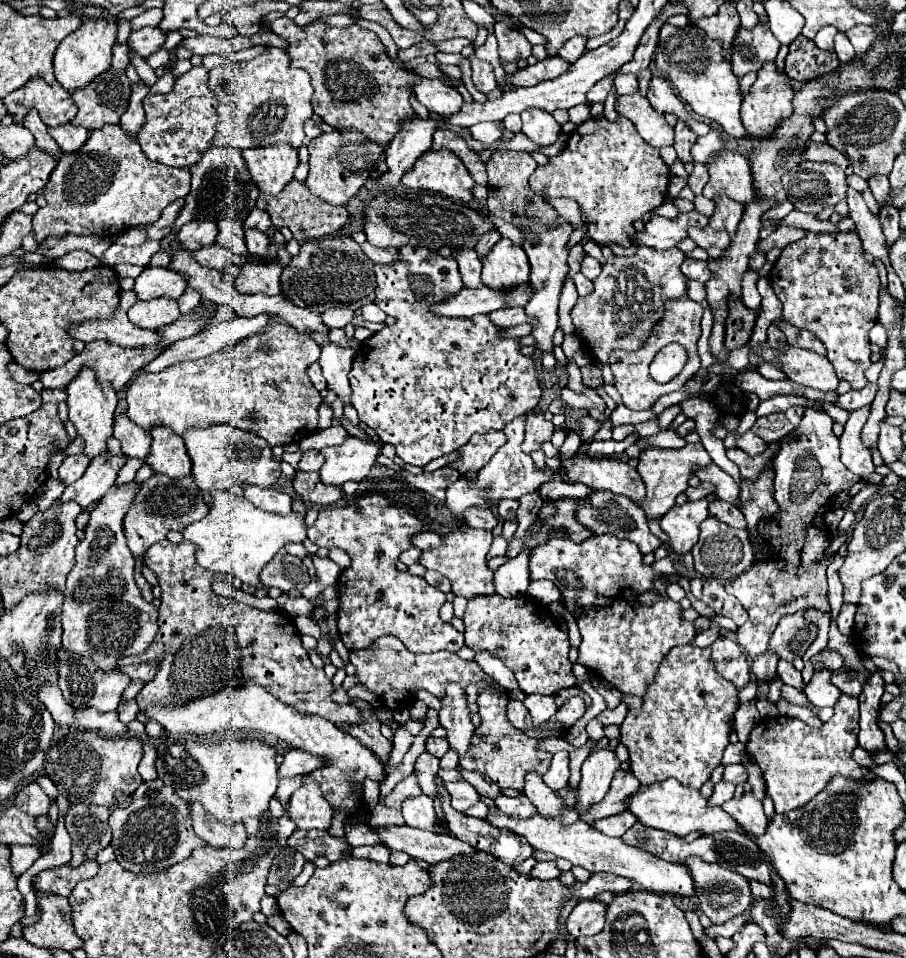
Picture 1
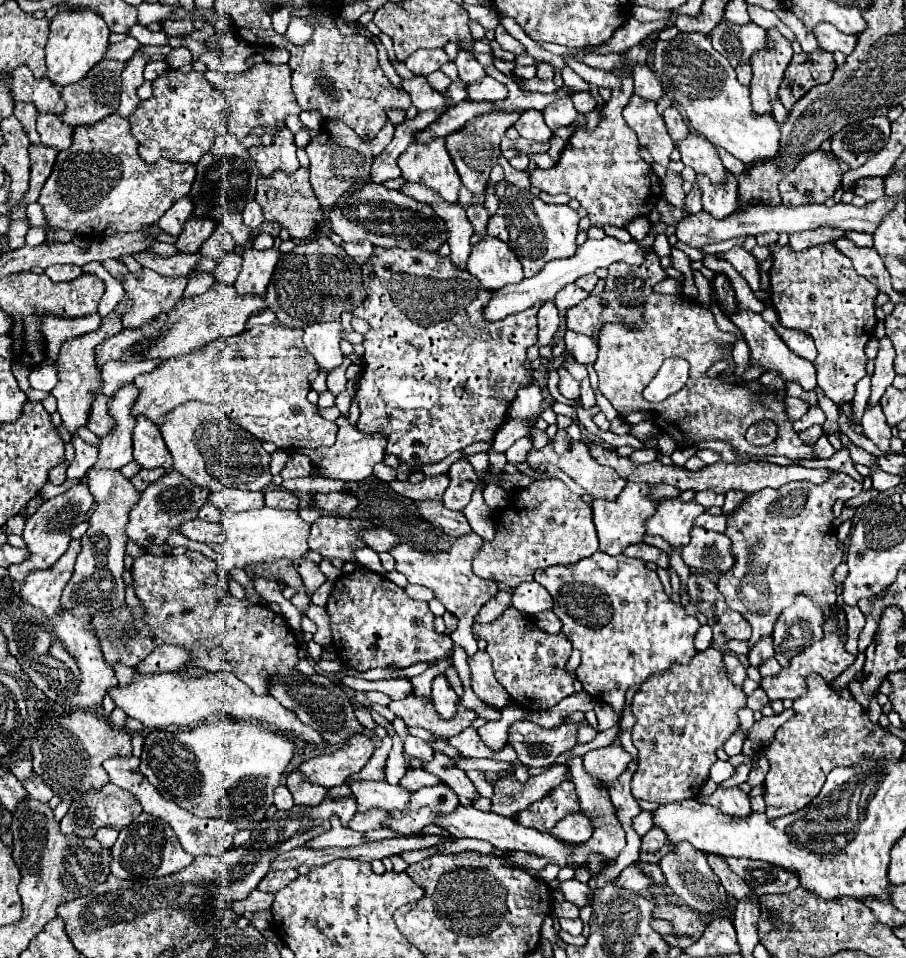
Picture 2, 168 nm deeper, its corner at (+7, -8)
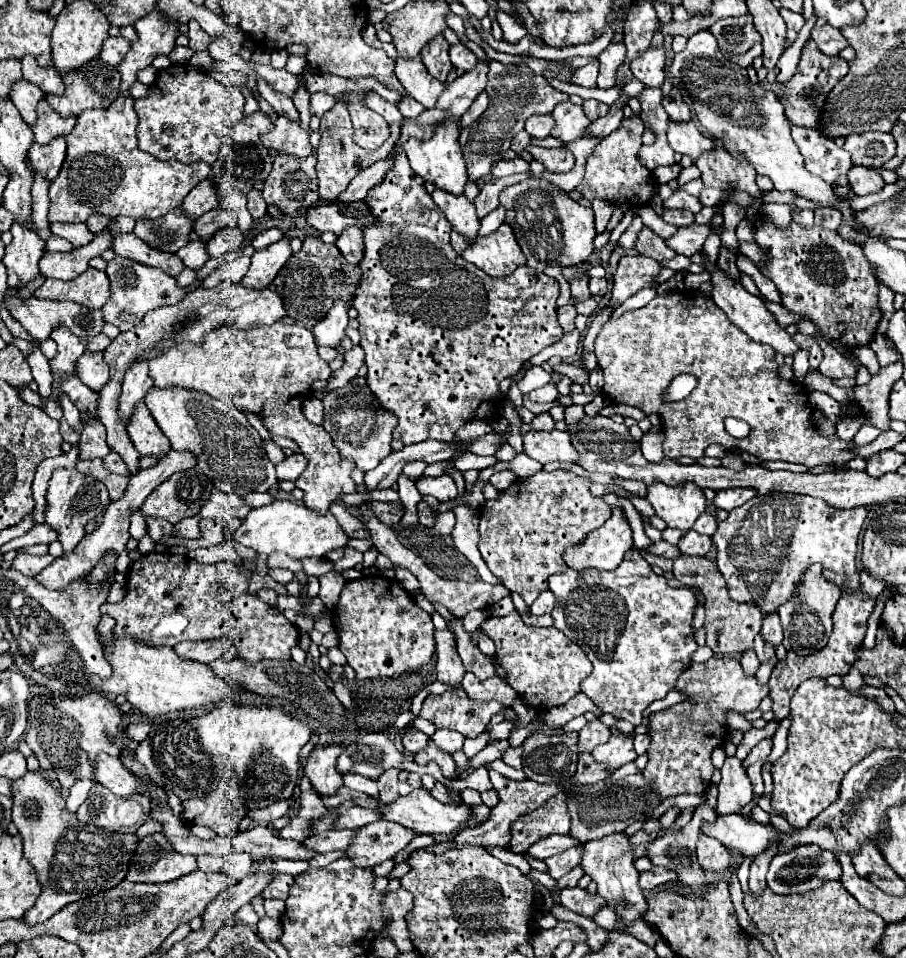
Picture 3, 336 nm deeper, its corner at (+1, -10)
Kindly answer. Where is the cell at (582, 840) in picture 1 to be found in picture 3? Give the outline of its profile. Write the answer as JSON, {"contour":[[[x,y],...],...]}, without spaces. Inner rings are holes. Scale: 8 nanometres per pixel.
{"contour":[[[342,786],[342,788],[338,790],[338,794],[334,794],[334,796],[330,796],[330,798],[324,798],[324,804],[326,804],[326,808],[334,808],[334,806],[338,806],[338,804],[342,804],[344,800],[350,800],[350,798],[354,798],[354,800],[356,800],[360,806],[364,806],[364,808],[382,810],[386,820],[400,822],[400,824],[404,824],[404,826],[408,826],[408,828],[412,828],[412,830],[416,830],[416,832],[446,834],[446,836],[450,836],[450,834],[454,834],[456,830],[466,830],[466,828],[470,828],[468,822],[470,822],[470,818],[472,818],[472,808],[470,808],[468,804],[458,804],[458,806],[454,806],[454,804],[442,804],[442,802],[438,802],[436,798],[432,798],[432,796],[430,796],[426,790],[422,790],[422,788],[412,790],[408,796],[400,796],[398,800],[394,800],[394,802],[390,802],[390,804],[382,804],[382,802],[376,802],[374,798],[370,798],[370,796],[366,796],[366,794],[352,792],[350,788]]]}

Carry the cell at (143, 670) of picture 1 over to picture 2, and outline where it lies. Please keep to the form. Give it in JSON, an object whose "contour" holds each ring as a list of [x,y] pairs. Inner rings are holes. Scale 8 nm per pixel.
{"contour":[[[162,644],[158,646],[144,662],[140,662],[134,670],[140,674],[158,674],[158,672],[174,672],[184,668],[190,662],[188,650],[182,646],[172,646],[172,644]]]}

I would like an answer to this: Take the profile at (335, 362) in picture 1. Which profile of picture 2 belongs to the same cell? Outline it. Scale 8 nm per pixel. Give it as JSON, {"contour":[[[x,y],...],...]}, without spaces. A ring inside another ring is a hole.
{"contour":[[[340,320],[326,322],[326,324],[310,324],[304,330],[304,344],[306,350],[316,358],[316,362],[330,372],[334,366],[342,364],[342,352],[340,352],[340,340],[344,328]]]}

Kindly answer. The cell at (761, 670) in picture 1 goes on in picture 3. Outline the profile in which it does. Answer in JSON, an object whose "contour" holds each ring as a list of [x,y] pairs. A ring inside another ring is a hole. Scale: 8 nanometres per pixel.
{"contour":[[[770,614],[770,616],[764,618],[764,624],[762,624],[762,636],[764,636],[764,642],[770,644],[770,646],[782,644],[782,626],[780,626],[778,614]]]}

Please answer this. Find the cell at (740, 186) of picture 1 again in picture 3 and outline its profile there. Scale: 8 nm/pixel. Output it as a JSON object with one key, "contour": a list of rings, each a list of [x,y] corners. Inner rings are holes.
{"contour":[[[670,122],[668,144],[672,146],[674,152],[688,154],[692,158],[692,162],[696,162],[698,156],[702,156],[702,152],[708,152],[714,148],[714,140],[700,134],[700,130],[694,126],[694,122],[688,122],[688,124]]]}

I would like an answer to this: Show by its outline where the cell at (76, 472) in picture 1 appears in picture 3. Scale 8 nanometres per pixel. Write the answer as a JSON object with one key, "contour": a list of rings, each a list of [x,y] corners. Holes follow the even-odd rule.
{"contour":[[[100,422],[86,424],[84,432],[80,434],[78,452],[82,460],[104,458],[110,452],[110,446],[106,444],[106,428]]]}

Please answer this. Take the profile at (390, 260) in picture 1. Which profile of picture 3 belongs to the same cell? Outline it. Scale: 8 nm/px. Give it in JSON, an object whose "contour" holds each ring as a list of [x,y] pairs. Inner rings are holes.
{"contour":[[[356,226],[346,228],[344,234],[338,236],[336,246],[350,264],[360,264],[360,260],[364,258],[364,234],[362,234],[362,230]]]}

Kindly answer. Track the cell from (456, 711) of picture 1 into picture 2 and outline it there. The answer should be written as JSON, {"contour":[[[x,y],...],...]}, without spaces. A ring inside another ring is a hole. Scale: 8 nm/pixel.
{"contour":[[[438,674],[432,682],[432,700],[434,708],[440,712],[442,718],[452,718],[452,714],[456,714],[458,696],[452,690],[450,682],[444,678],[444,674]]]}

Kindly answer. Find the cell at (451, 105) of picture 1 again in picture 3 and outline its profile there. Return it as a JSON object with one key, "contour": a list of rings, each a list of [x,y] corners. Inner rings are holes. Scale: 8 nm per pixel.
{"contour":[[[416,56],[412,60],[396,58],[396,76],[402,82],[402,86],[406,88],[406,92],[414,100],[418,100],[424,108],[434,108],[438,96],[444,90],[444,84],[428,74],[420,56]]]}

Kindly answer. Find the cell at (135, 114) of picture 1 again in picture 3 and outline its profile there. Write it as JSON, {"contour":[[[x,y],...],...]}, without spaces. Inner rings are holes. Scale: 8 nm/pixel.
{"contour":[[[158,10],[140,18],[134,28],[138,32],[138,40],[132,42],[130,52],[118,66],[122,76],[120,90],[124,98],[130,98],[130,86],[138,80],[138,70],[150,66],[156,56],[170,52],[178,36],[178,26],[174,22],[162,22]]]}

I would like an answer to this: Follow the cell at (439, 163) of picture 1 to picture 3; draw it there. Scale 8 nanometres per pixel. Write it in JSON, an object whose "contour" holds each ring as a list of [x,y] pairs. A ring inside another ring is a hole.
{"contour":[[[446,120],[442,126],[438,126],[434,130],[434,136],[430,140],[414,140],[410,138],[404,146],[404,152],[410,160],[412,170],[422,176],[426,182],[434,184],[440,190],[446,190],[454,196],[460,196],[464,192],[464,186],[468,182],[466,176],[466,164],[462,158],[462,150],[458,144],[458,134],[460,134],[460,126],[456,120]]]}

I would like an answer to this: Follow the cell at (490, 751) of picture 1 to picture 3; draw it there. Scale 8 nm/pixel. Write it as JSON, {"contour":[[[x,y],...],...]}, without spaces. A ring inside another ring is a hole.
{"contour":[[[460,618],[454,620],[454,632],[456,632],[456,644],[458,644],[458,654],[464,662],[464,668],[472,672],[478,680],[488,680],[490,676],[496,676],[496,662],[492,656],[486,656],[478,650],[476,642],[472,636],[462,628]]]}

